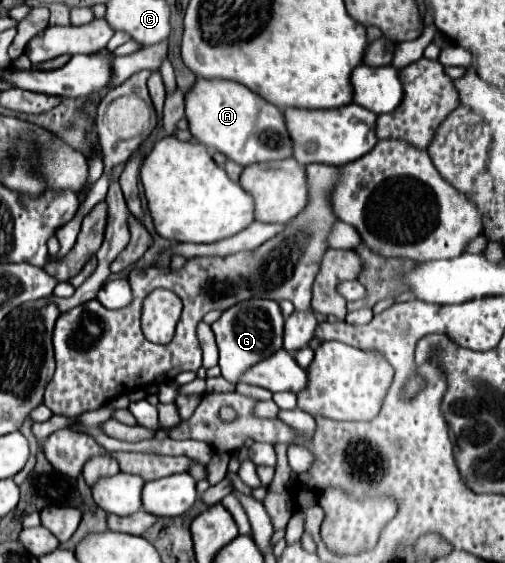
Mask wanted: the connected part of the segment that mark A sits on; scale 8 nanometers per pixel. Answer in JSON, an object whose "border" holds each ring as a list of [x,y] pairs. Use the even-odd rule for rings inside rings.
{"border":[[[197,78],[193,90],[185,96],[185,116],[197,142],[215,148],[241,166],[293,158],[293,144],[283,112],[243,84]]]}

